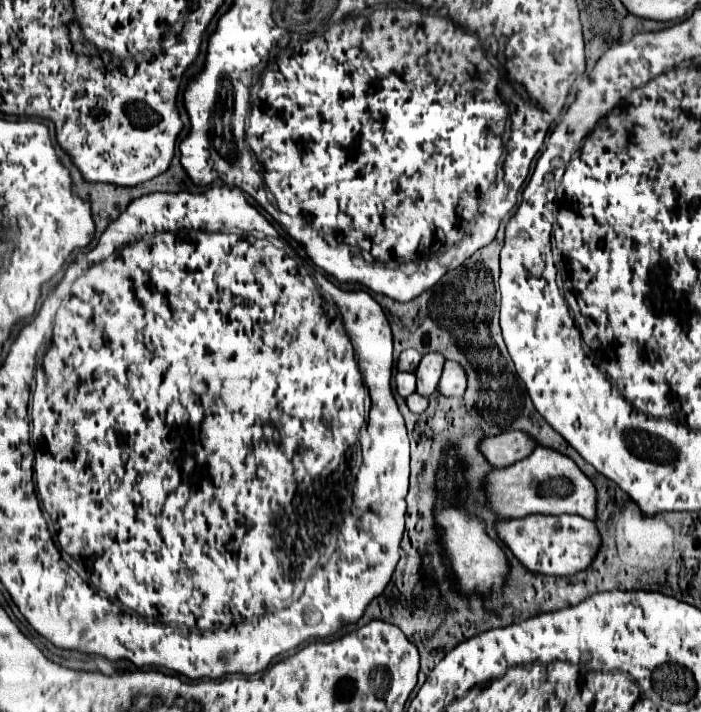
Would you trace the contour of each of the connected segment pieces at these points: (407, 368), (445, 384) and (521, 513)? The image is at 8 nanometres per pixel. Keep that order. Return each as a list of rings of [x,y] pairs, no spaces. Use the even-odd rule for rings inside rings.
[[[414,348],[404,350],[400,354],[400,360],[398,360],[398,370],[402,370],[402,372],[414,372],[420,360],[422,360],[422,354],[418,350],[414,350]]]
[[[448,360],[444,366],[444,372],[442,372],[438,390],[444,396],[458,396],[458,398],[464,396],[464,392],[466,392],[466,370],[460,364]]]
[[[538,446],[528,458],[512,466],[492,470],[486,480],[486,490],[492,508],[508,518],[524,518],[530,514],[580,514],[594,520],[596,514],[596,486],[592,480],[572,458],[546,446]]]

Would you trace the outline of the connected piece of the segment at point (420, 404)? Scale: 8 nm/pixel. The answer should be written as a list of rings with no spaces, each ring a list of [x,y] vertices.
[[[410,394],[408,398],[406,398],[406,402],[408,402],[408,408],[412,410],[412,412],[424,412],[426,408],[428,408],[428,398],[426,396],[420,396],[420,394]]]

